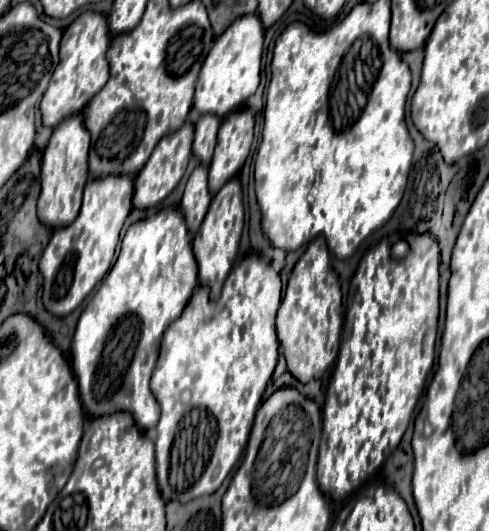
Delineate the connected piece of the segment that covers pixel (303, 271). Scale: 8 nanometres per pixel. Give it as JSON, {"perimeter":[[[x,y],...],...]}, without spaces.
{"perimeter":[[[318,237],[308,245],[306,253],[292,269],[286,295],[282,299],[276,317],[278,341],[284,347],[288,371],[300,383],[320,379],[324,371],[336,361],[340,347],[340,333],[342,333],[340,307],[342,307],[342,293],[338,277],[330,267],[330,251],[326,241]]]}

